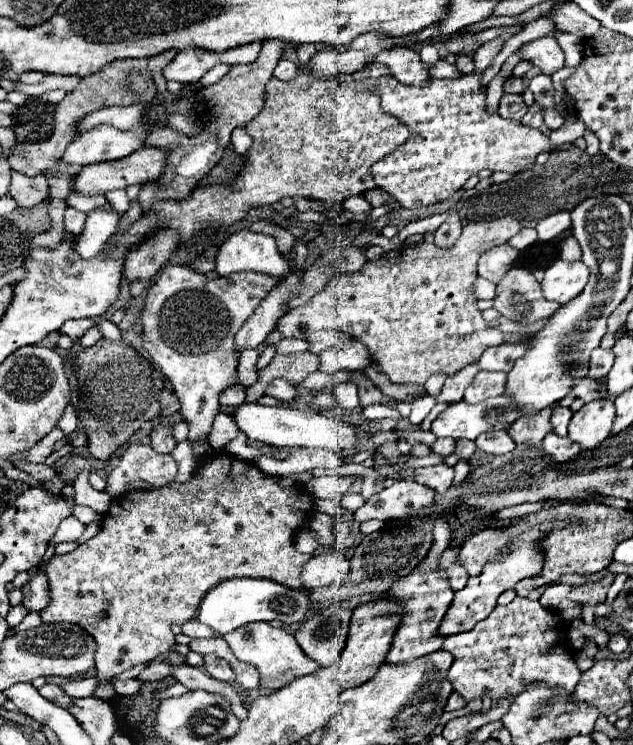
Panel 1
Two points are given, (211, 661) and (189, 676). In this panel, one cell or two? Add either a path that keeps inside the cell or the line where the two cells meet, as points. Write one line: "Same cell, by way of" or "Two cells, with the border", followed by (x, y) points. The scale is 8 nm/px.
Two cells, with the border (202, 666), (210, 677), (213, 677), (218, 681), (223, 681), (232, 684)

